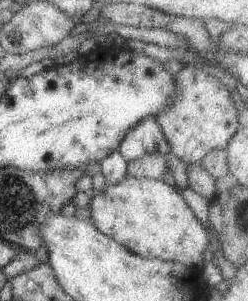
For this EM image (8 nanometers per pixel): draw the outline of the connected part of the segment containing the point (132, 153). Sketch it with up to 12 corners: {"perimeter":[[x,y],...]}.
{"perimeter":[[154,116],[138,120],[122,138],[127,162],[171,152]]}

